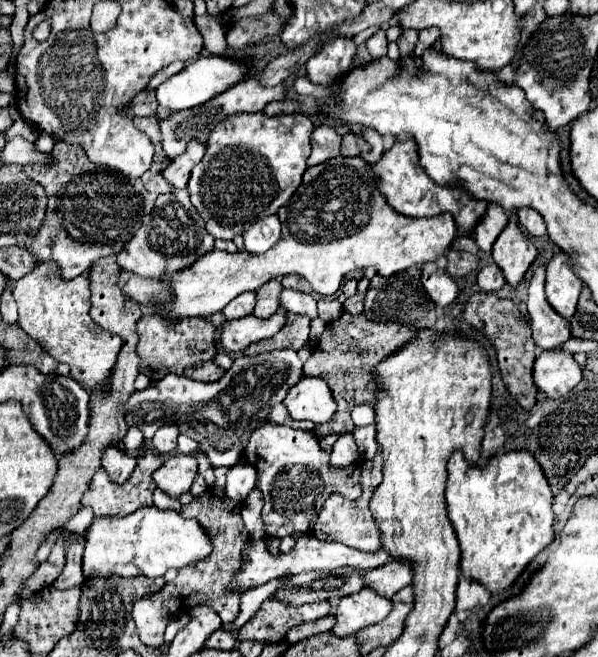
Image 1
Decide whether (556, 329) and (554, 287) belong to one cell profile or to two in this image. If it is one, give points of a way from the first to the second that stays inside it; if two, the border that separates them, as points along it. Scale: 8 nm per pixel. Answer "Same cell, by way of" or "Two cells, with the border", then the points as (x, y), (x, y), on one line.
Two cells, with the border (546, 266), (545, 293), (547, 294), (548, 302), (559, 315), (569, 320)

